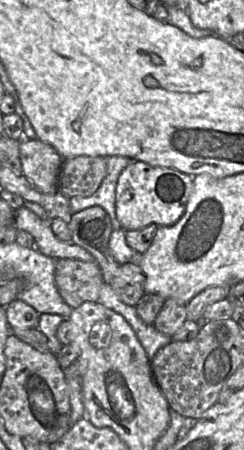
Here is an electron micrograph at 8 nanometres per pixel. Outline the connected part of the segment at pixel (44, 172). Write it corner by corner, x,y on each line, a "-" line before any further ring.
25,139
19,146
22,175
45,194
58,192
58,175
63,157
41,140

